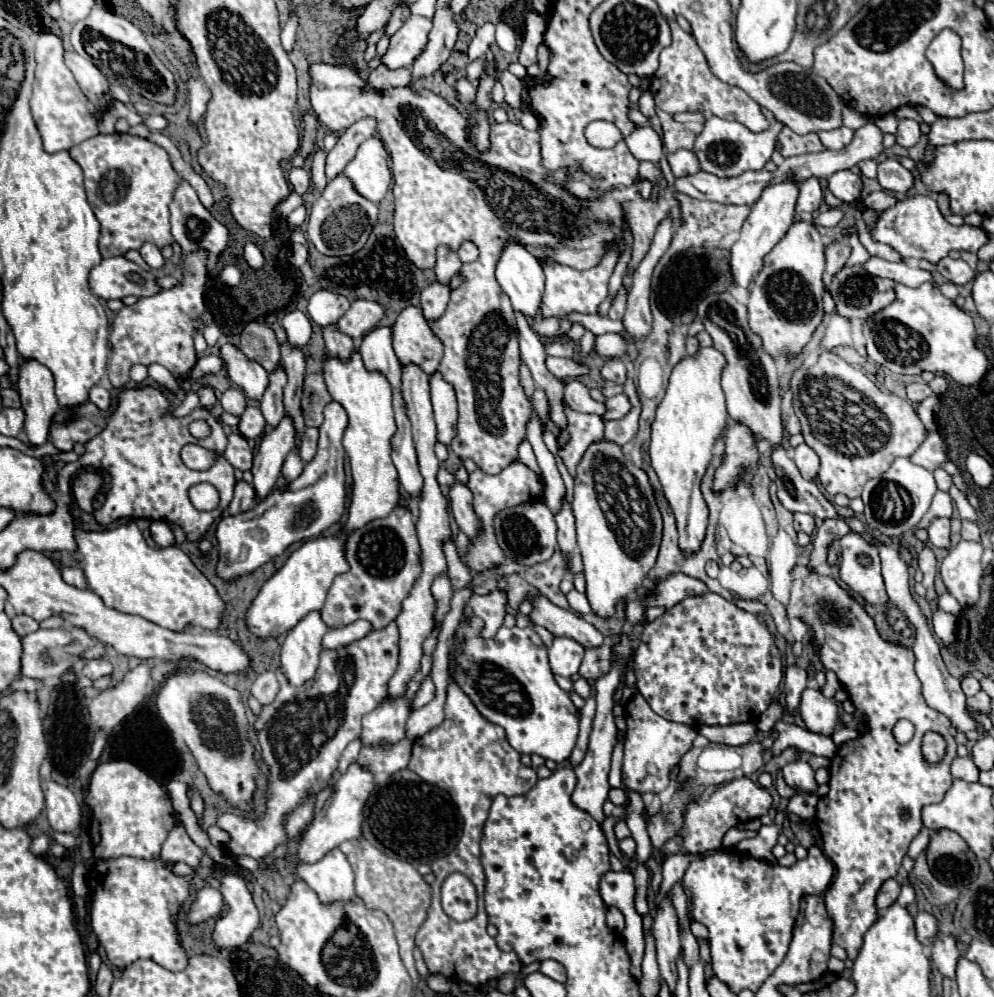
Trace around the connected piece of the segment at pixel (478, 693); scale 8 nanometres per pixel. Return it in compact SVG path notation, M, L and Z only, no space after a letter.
M467 616L459 622L455 630L453 648L451 648L451 654L455 660L451 678L463 688L463 692L475 704L477 712L487 722L505 728L507 740L517 752L539 754L557 764L567 760L577 742L577 734L579 734L579 710L573 706L571 698L557 686L553 674L549 672L547 646L543 644L539 634L531 626L527 628L501 626L491 640L481 636L481 628L483 628L483 622L477 616Z

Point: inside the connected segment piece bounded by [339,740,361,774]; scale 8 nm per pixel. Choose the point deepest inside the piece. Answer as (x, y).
(352, 750)

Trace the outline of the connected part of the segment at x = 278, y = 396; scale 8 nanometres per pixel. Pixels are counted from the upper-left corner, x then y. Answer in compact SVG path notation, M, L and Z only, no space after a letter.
M279 368L279 370L271 372L271 374L269 374L269 380L271 380L271 384L269 384L267 392L265 392L263 398L261 398L259 408L261 408L267 424L269 424L271 428L275 428L275 426L279 424L279 420L283 420L283 416L285 416L285 414L283 414L283 386L285 386L285 382L287 382L285 370Z

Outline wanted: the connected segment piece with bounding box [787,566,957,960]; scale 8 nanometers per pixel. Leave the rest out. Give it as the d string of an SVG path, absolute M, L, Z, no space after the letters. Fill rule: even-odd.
M797 566L795 582L790 590L789 604L787 604L787 614L789 614L789 618L801 618L811 628L813 642L817 646L821 646L823 666L837 674L839 682L847 688L849 698L853 700L855 708L867 716L867 722L863 726L867 726L871 730L869 734L859 734L859 738L849 740L847 744L843 744L837 750L839 758L833 758L831 766L829 766L831 790L827 796L823 796L819 800L817 814L815 814L817 826L819 826L819 832L823 838L823 852L835 866L833 882L829 884L829 888L825 892L827 914L831 916L831 922L833 922L833 942L839 944L841 948L845 948L849 958L855 960L861 950L867 928L879 918L877 908L875 908L875 894L877 894L879 886L885 880L897 876L897 872L901 868L901 860L907 854L911 840L923 828L921 808L943 800L945 792L951 788L953 776L949 772L949 764L957 756L957 744L953 740L953 734L949 732L947 718L941 716L939 712L935 712L933 708L929 708L927 702L923 700L921 682L913 668L915 658L913 658L911 648L903 648L899 644L881 640L873 620L863 610L863 606L857 604L833 578L821 576L813 570L809 570L807 566ZM901 718L907 718L915 726L913 740L903 746L893 740L893 726ZM927 732L937 732L947 742L947 752L941 762L931 764L925 760L925 756L921 752L921 740ZM901 808L911 810L909 820L901 818Z

